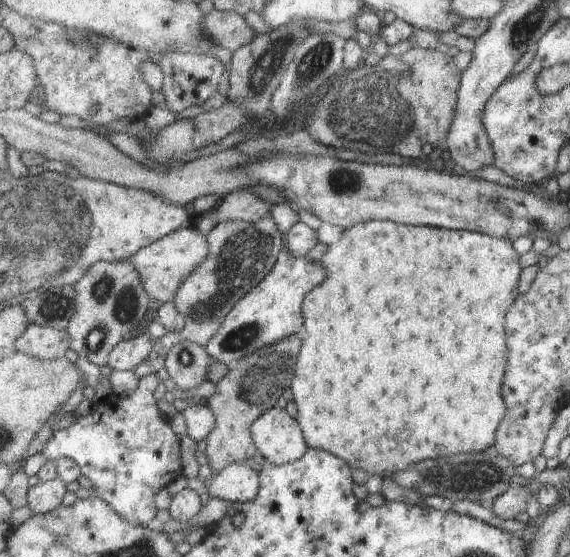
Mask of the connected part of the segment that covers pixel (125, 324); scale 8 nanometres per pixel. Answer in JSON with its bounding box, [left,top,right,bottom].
[68,261,152,367]

